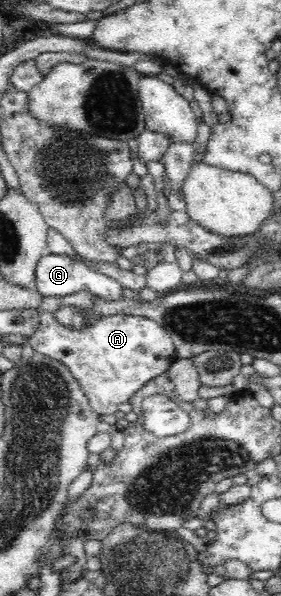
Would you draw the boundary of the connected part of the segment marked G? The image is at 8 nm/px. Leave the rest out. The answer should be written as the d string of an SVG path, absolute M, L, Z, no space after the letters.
M45 253L35 268L35 290L45 298L57 296L69 296L71 294L86 291L107 301L119 301L123 297L123 287L114 278L101 274L97 270L93 270L81 261L75 261L69 255L56 255L54 253Z

